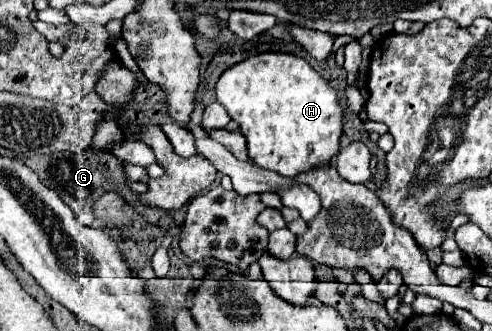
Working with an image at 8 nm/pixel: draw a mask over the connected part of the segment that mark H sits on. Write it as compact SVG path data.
M258 53L258 55L252 55L248 57L246 61L242 63L236 63L234 67L230 67L228 71L222 73L222 77L218 79L216 83L216 95L218 95L218 101L226 107L228 115L240 123L240 131L242 135L246 137L246 143L248 143L248 155L250 155L250 161L262 169L272 169L276 171L278 175L284 175L284 177L290 177L294 179L296 175L300 175L301 172L306 172L314 167L322 167L322 165L330 165L332 159L338 155L340 151L340 137L342 137L342 129L344 129L344 109L340 105L340 99L336 95L336 91L308 65L306 59L298 57L298 55L290 55L290 53Z

